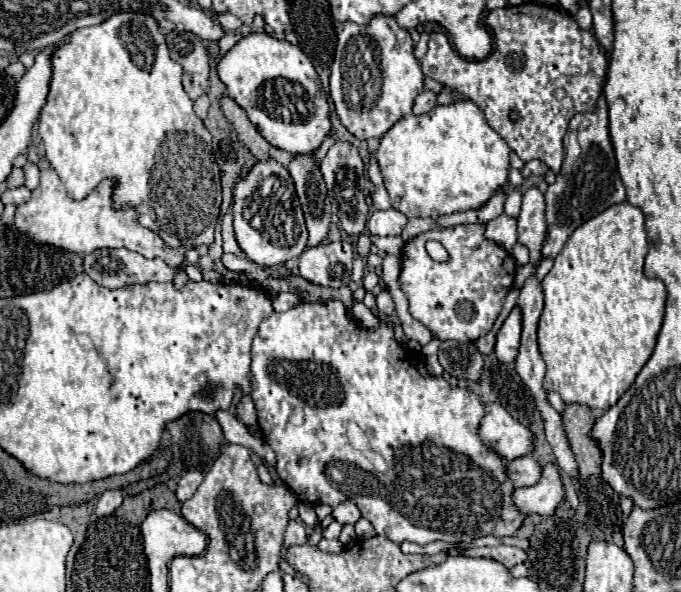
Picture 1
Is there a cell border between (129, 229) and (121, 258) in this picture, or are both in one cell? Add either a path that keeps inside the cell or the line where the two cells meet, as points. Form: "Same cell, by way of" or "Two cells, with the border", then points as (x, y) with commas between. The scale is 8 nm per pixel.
Two cells, with the border (83, 256), (89, 255), (92, 251), (98, 249), (126, 248), (140, 253), (140, 255), (148, 259), (159, 257), (167, 261), (171, 266), (176, 267)

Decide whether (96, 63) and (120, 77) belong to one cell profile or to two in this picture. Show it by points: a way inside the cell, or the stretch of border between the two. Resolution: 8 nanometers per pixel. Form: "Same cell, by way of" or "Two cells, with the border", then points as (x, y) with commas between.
Same cell, by way of (105, 75)

